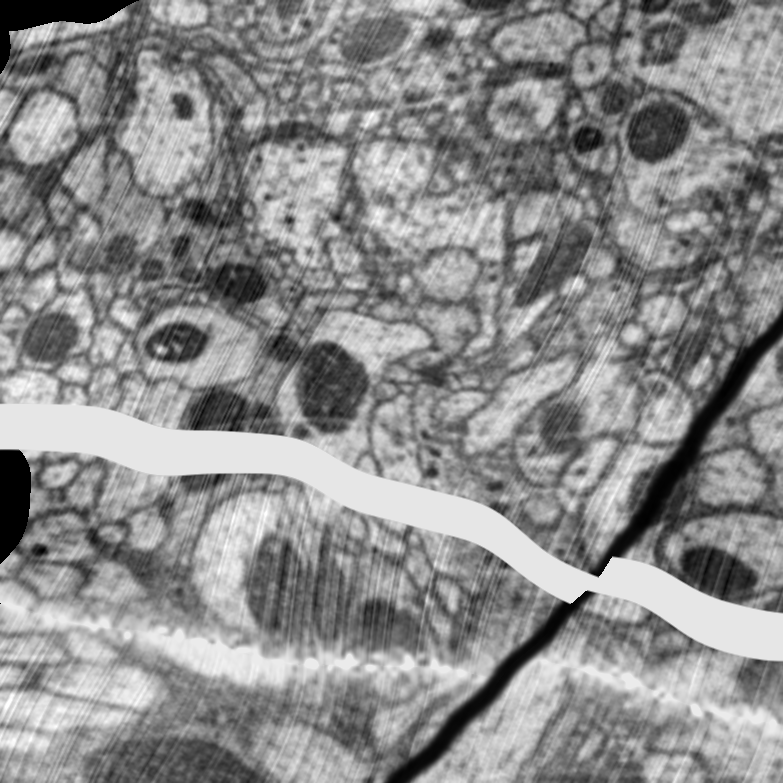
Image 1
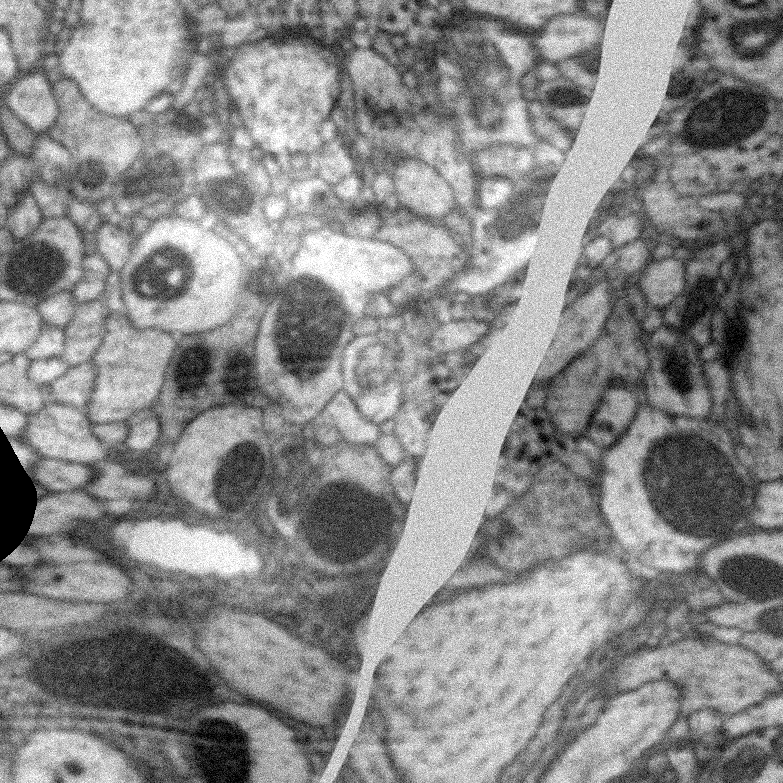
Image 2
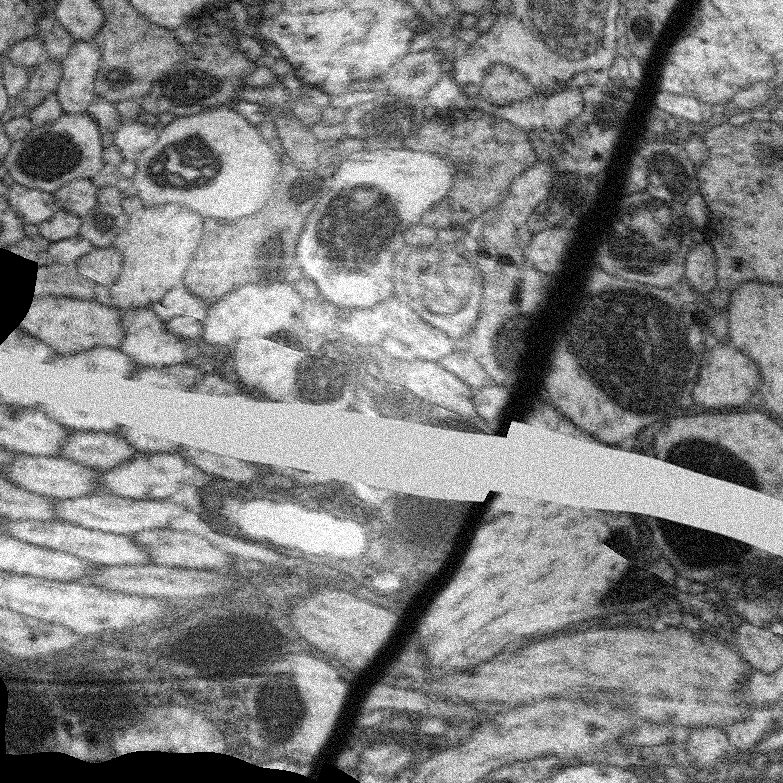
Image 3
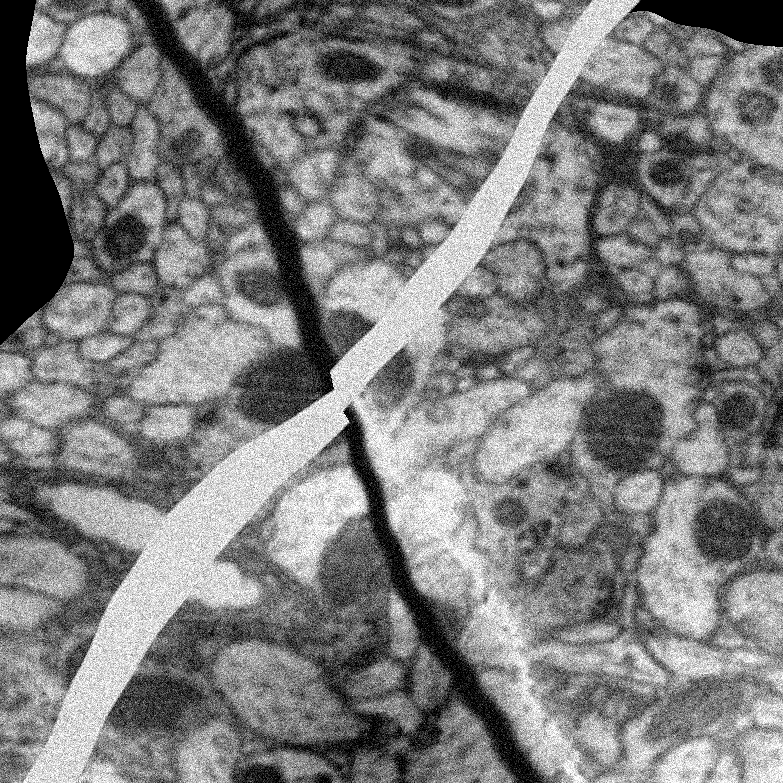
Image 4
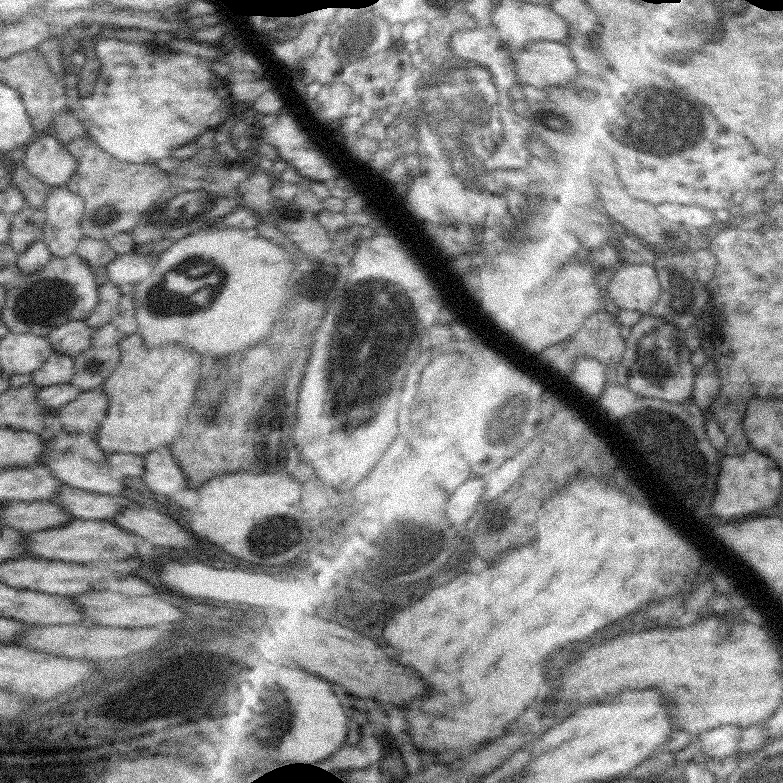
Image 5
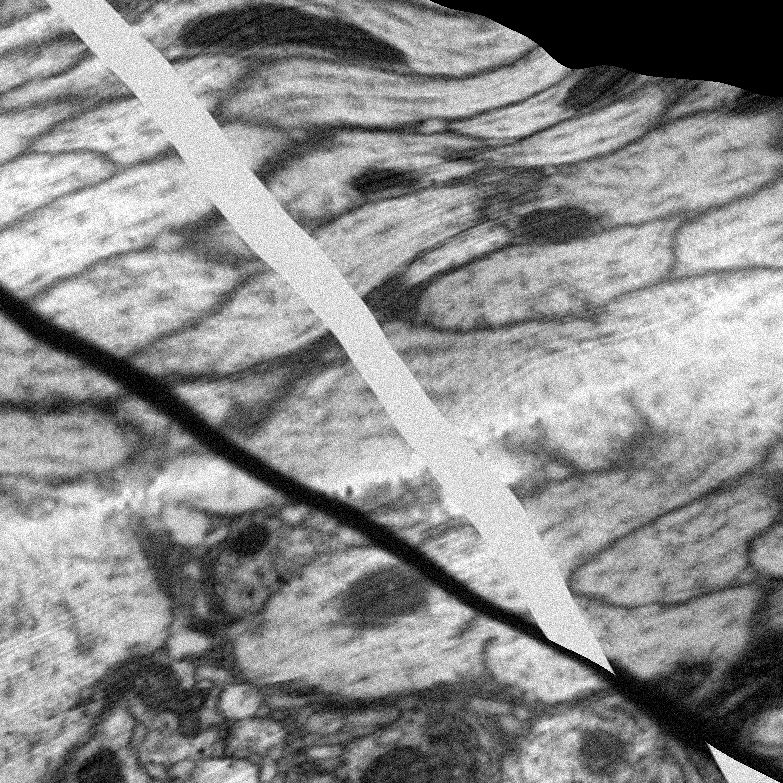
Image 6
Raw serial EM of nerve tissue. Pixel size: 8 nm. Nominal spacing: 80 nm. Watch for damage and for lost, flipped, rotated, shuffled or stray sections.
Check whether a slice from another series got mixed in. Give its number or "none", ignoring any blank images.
6

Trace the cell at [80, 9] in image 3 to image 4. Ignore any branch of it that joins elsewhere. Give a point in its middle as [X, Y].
[141, 73]

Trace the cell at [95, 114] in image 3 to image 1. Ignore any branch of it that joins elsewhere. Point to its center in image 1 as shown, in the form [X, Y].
[101, 282]

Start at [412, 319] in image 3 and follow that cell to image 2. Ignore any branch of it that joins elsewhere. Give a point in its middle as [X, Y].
[341, 411]

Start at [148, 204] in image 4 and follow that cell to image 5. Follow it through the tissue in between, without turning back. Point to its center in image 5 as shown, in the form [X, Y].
[64, 292]

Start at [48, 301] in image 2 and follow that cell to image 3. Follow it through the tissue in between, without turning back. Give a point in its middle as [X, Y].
[78, 198]

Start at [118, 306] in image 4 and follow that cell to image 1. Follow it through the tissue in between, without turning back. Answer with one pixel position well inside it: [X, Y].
[74, 398]

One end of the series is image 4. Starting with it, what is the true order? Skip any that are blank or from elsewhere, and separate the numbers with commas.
4, 1, 2, 5, 3

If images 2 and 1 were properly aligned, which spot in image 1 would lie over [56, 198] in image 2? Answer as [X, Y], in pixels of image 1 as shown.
[75, 280]

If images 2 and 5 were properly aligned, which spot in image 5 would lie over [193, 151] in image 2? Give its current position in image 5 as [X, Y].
[230, 184]

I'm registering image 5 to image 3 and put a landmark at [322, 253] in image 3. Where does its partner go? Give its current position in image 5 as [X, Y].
[329, 405]

